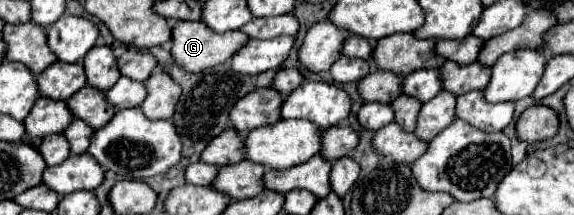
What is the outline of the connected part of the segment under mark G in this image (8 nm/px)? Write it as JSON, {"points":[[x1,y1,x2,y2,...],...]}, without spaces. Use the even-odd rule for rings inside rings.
{"points":[[176,22,176,26,172,28,172,46,170,46,170,54,174,58,174,62,190,72,190,74,198,74,200,70,206,70,208,66,216,66,226,62,228,58,232,58,232,54,244,46,248,38,244,38,244,34,240,34,238,30,232,30,228,34,212,34,212,30,208,30,204,26,204,22]]}

